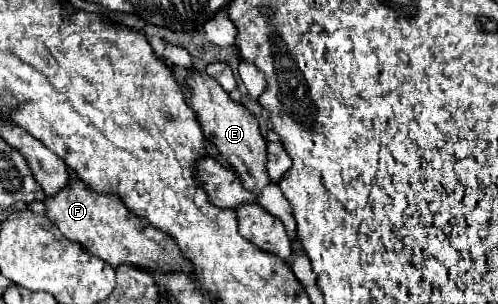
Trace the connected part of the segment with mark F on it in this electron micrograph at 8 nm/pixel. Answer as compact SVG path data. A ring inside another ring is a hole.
M80 178L68 180L68 184L56 192L56 196L44 198L46 216L56 224L56 228L68 240L80 242L90 254L106 260L112 266L122 262L140 266L140 268L162 268L162 270L190 270L190 264L182 258L178 246L160 230L156 230L148 220L128 212L120 196L96 192L88 188Z

